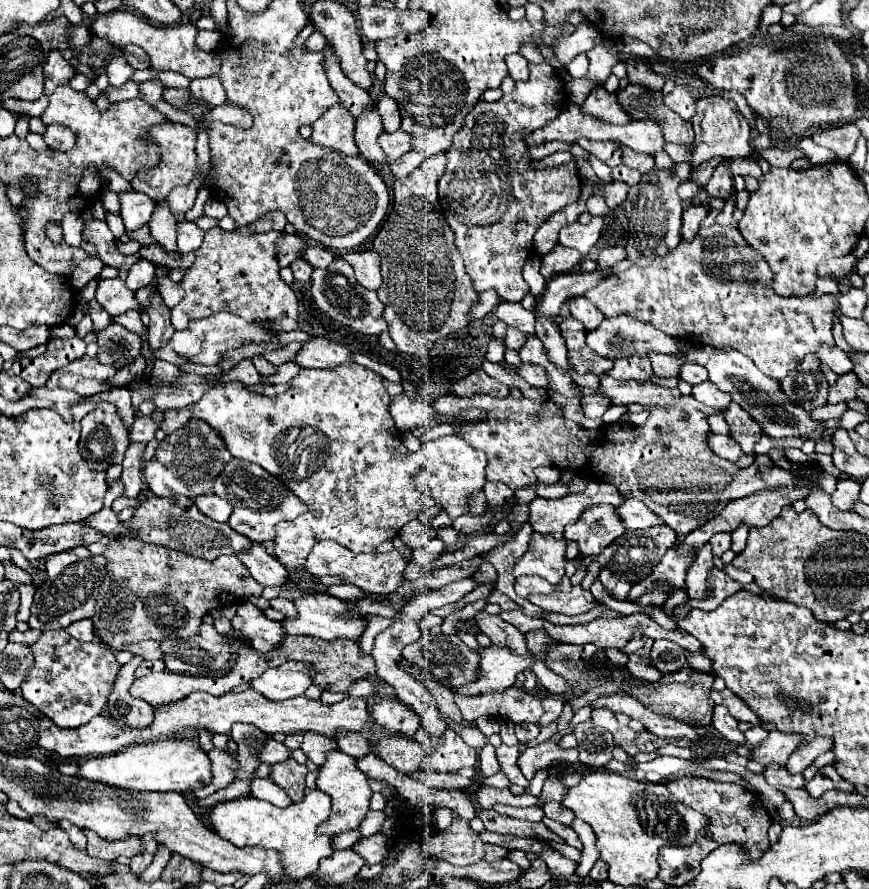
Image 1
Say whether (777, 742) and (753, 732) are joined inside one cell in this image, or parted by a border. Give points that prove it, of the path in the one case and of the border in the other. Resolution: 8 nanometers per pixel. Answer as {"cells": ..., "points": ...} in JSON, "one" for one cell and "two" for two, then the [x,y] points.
{"cells":"two","points":[[751,749],[756,748],[758,745],[761,745],[768,738],[769,732]]}

